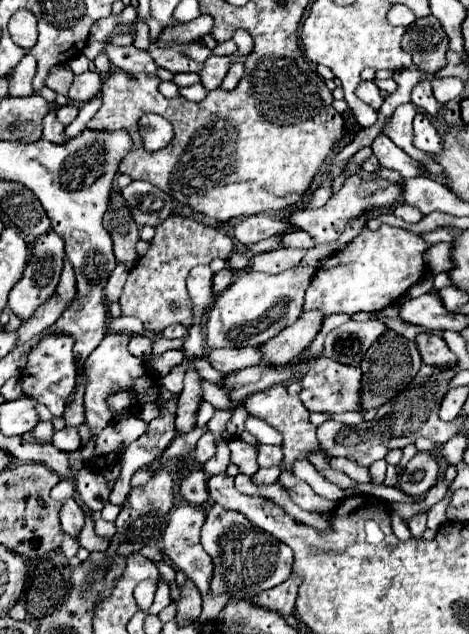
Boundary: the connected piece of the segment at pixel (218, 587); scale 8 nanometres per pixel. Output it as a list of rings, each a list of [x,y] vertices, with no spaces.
[[[212,504],[208,510],[208,520],[202,526],[202,546],[214,560],[212,594],[230,592],[232,598],[252,598],[262,590],[282,584],[292,574],[294,554],[290,546],[256,528],[240,512],[224,510],[218,504]]]

